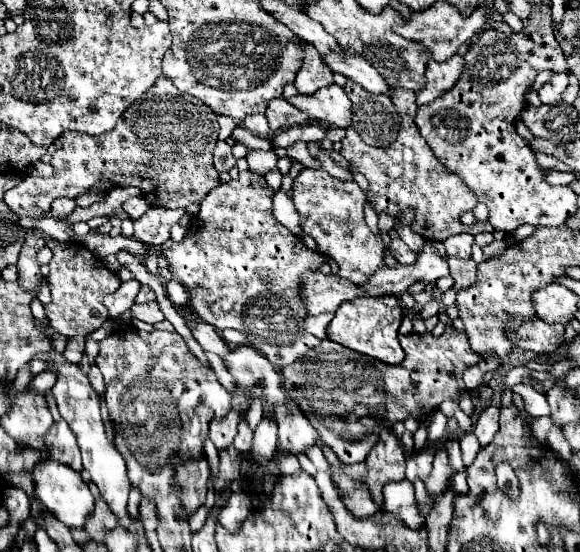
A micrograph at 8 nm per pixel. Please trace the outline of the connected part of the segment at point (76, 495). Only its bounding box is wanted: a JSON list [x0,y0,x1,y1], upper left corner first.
[32,459,94,527]

